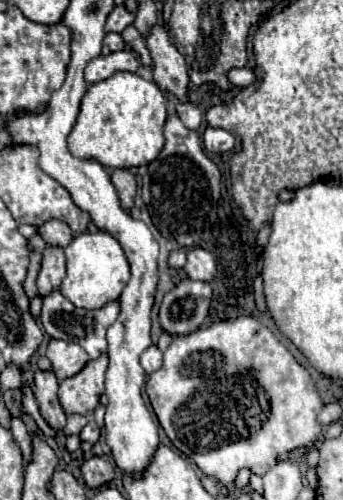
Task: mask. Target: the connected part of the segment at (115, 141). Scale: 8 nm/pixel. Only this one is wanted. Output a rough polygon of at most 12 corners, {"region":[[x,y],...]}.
{"region":[[132,72],[82,98],[68,148],[102,166],[150,164],[168,104]]}

